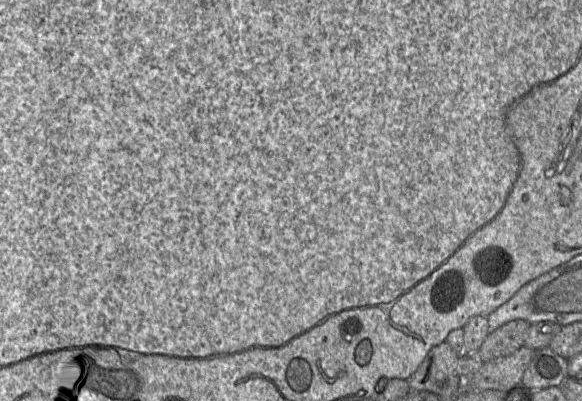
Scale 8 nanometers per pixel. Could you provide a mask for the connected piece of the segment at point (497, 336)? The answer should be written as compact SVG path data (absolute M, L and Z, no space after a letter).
M516 319L489 332L477 351L479 359L486 363L513 354L524 346L529 327L527 321Z

